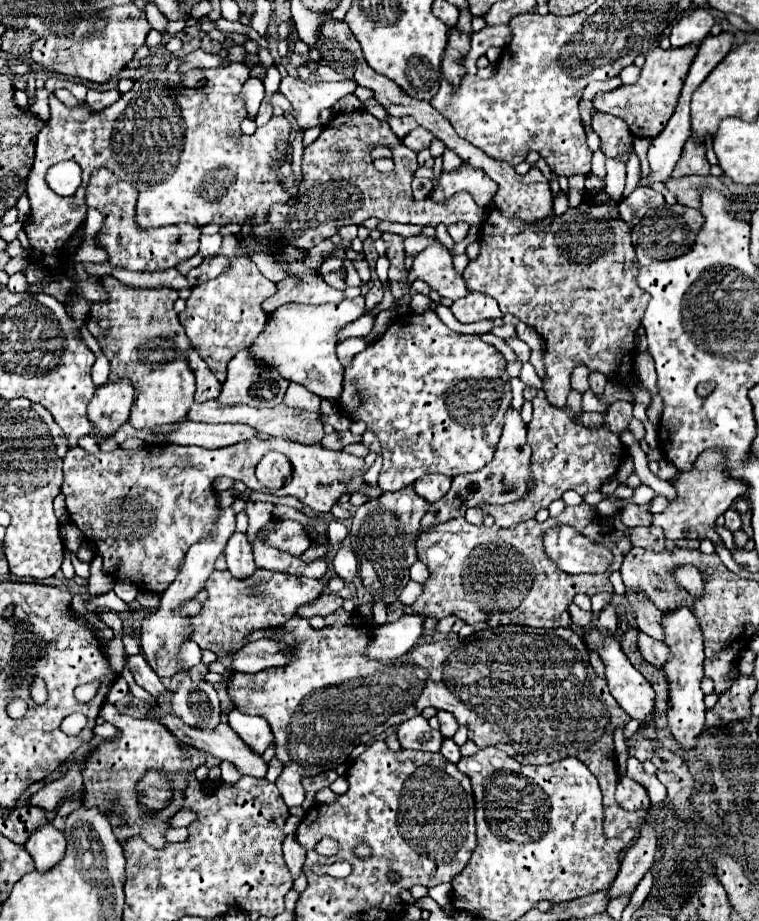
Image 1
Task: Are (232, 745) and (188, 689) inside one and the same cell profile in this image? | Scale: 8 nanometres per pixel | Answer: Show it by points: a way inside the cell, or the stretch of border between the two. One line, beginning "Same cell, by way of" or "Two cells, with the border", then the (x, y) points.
Two cells, with the border (173, 712), (176, 716), (178, 716), (178, 718), (180, 718), (180, 720), (184, 721), (184, 724), (189, 724), (192, 728), (216, 729), (221, 723)

